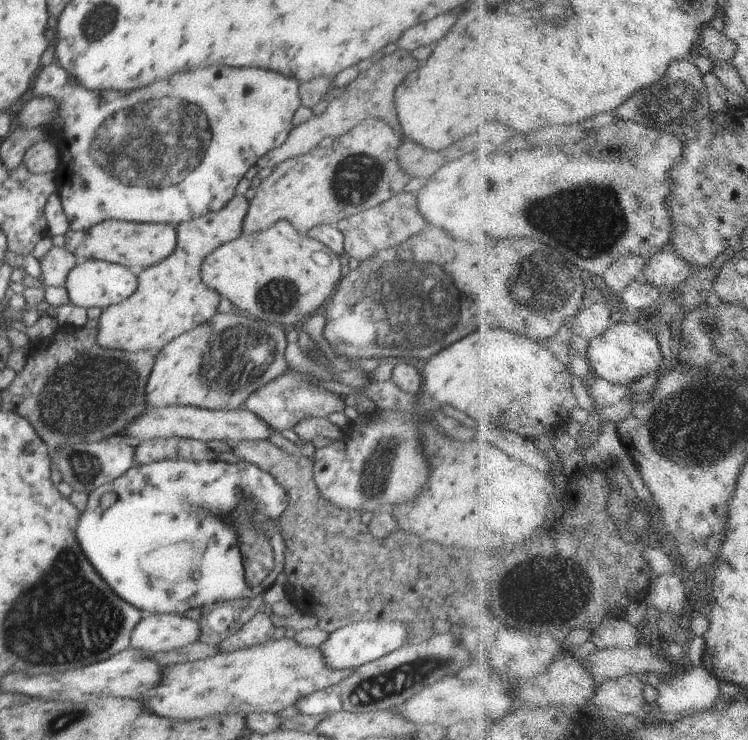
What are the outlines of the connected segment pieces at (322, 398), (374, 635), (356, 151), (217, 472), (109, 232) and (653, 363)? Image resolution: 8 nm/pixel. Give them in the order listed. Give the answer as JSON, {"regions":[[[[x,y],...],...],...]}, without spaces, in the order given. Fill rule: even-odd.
{"regions":[[[[289,367],[284,374],[255,390],[246,399],[243,407],[256,414],[260,420],[264,420],[266,426],[280,433],[282,430],[294,429],[296,424],[304,422],[303,419],[306,418],[328,418],[337,412],[344,412],[346,408],[344,396],[315,385],[318,381],[320,379],[311,373],[302,373]]],[[[400,620],[353,622],[353,624],[338,628],[328,635],[328,640],[324,641],[324,646],[321,646],[322,654],[324,654],[328,668],[334,668],[334,670],[355,669],[367,662],[374,662],[374,660],[404,646],[408,640],[409,630],[408,624]]],[[[370,117],[344,136],[335,138],[332,146],[322,148],[318,145],[310,152],[276,165],[274,172],[261,180],[257,193],[249,200],[243,235],[268,230],[280,219],[288,219],[301,235],[306,235],[312,226],[336,224],[342,218],[382,204],[398,194],[402,186],[407,186],[406,176],[396,164],[396,150],[399,151],[401,145],[399,132],[393,131],[386,121]]],[[[190,459],[160,460],[160,462],[154,462],[154,464],[138,464],[136,467],[130,468],[130,470],[126,470],[126,472],[116,480],[104,484],[104,486],[99,486],[96,490],[92,490],[92,492],[88,493],[88,508],[82,512],[82,516],[80,516],[80,520],[78,520],[76,540],[78,540],[78,544],[80,544],[82,552],[84,552],[84,556],[90,560],[90,564],[92,564],[94,570],[98,572],[98,576],[100,576],[124,602],[132,604],[134,608],[138,608],[144,615],[150,613],[183,614],[183,612],[192,608],[198,607],[206,609],[211,604],[218,604],[219,602],[225,604],[225,602],[232,600],[247,598],[248,607],[246,614],[253,616],[256,612],[260,611],[260,606],[263,604],[261,593],[266,591],[266,588],[269,589],[275,583],[276,577],[283,572],[286,547],[276,527],[276,519],[287,511],[288,499],[286,490],[280,486],[280,482],[276,482],[276,478],[274,478],[270,472],[262,471],[256,464],[242,460],[234,464],[215,460],[191,461]],[[108,492],[114,492],[114,494],[118,496],[118,499],[110,508],[104,510],[102,506],[100,506],[100,498],[102,498],[104,494],[108,494]],[[160,504],[168,504],[168,512],[166,512]],[[230,510],[232,510],[231,521],[235,524],[236,532],[257,532],[254,528],[254,524],[256,524],[258,530],[262,530],[264,534],[272,534],[272,542],[274,542],[274,568],[272,568],[272,572],[268,574],[268,578],[266,578],[258,588],[248,588],[248,584],[246,584],[246,580],[244,580],[246,576],[244,576],[242,556],[240,556],[240,548],[238,548],[238,542],[236,542],[234,528],[232,528],[230,524],[224,524],[224,522],[218,518],[218,514],[226,514],[226,512],[230,512]]],[[[106,219],[83,231],[69,228],[65,234],[65,248],[78,260],[94,259],[121,264],[136,274],[168,258],[174,252],[177,242],[177,228],[172,224],[137,223],[118,219]]],[[[636,322],[614,324],[608,332],[591,341],[587,357],[592,377],[599,377],[624,386],[630,386],[632,382],[639,381],[654,372],[661,374],[665,367],[665,354],[660,340]]]]}

